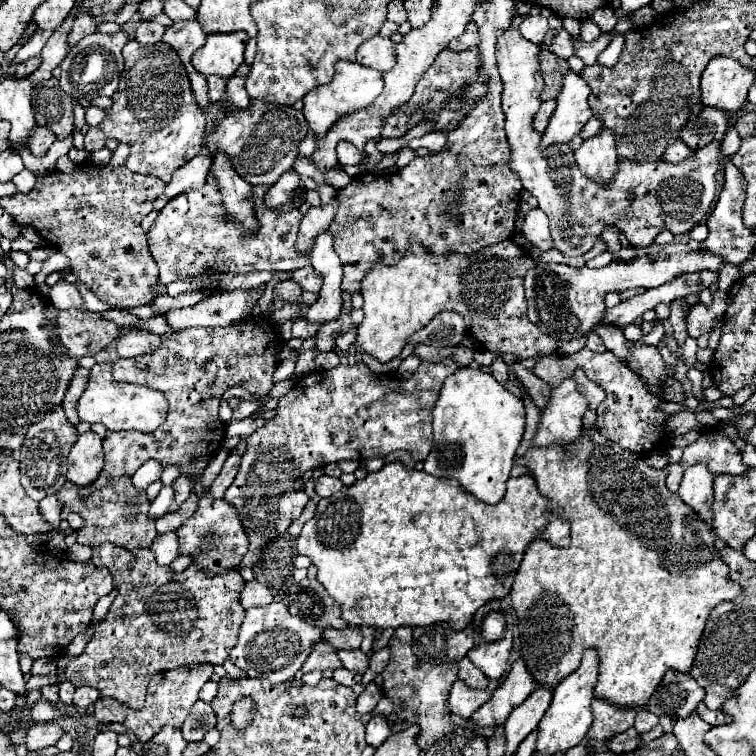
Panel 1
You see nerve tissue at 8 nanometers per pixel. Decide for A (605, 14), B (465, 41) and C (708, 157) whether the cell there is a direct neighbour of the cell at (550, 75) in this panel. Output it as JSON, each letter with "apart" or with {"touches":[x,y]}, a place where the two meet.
{"A":"apart","B":"apart","C":{"touches":[541,75]}}

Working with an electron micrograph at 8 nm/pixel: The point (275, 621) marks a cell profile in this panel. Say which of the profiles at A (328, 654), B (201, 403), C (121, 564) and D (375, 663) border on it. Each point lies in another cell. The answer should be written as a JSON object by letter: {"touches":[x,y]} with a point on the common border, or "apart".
{"A":{"touches":[309,653]},"B":"apart","C":{"touches":[237,634]},"D":"apart"}

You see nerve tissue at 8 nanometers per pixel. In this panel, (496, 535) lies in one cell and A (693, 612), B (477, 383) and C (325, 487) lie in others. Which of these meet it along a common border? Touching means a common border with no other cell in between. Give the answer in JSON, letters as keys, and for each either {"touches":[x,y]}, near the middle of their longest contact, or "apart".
{"A":{"touches":[543,539]},"B":{"touches":[466,489]},"C":{"touches":[333,493]}}

